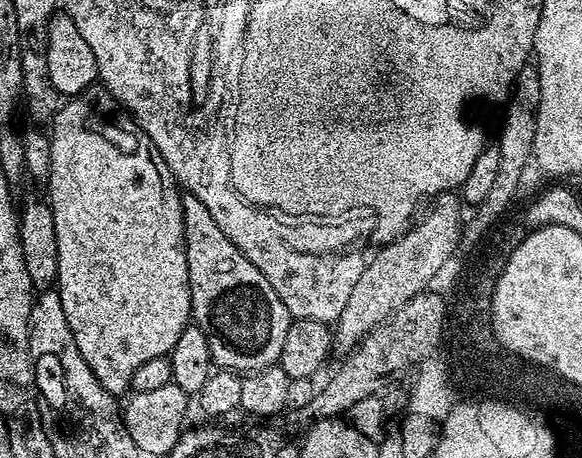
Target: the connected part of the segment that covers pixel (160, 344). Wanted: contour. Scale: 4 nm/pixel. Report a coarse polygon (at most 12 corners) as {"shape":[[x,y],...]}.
{"shape":[[102,87],[50,122],[57,288],[112,395],[191,315],[183,193]]}

